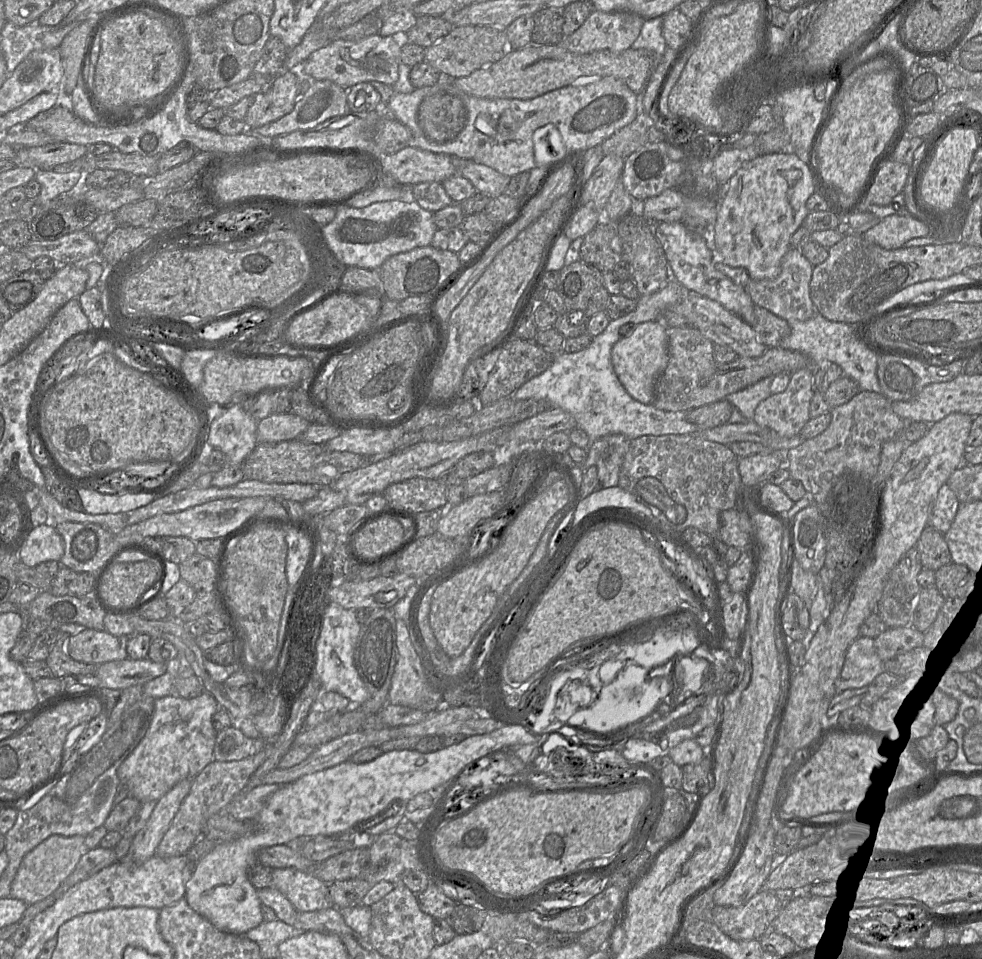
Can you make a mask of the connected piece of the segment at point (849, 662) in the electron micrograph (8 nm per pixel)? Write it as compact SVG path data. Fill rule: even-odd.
M859 636L849 646L842 670L835 681L836 694L847 689L868 686L884 671L874 638Z

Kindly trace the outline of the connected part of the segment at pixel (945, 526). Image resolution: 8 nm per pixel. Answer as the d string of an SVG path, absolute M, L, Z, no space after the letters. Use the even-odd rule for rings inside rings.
M946 482L937 493L936 500L930 510L928 525L932 525L944 534L950 528L959 506L958 495Z

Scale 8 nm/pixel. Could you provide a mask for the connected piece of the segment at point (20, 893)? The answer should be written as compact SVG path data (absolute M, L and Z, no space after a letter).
M57 834L49 836L24 856L12 881L10 896L25 902L27 905L46 899L75 870L79 860L87 850L85 836L63 836Z

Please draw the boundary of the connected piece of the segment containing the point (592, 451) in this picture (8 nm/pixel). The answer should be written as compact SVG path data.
M621 434L602 436L591 445L589 439L587 458L583 465L577 466L583 470L595 466L603 489L618 486L620 468L630 442L631 440Z

